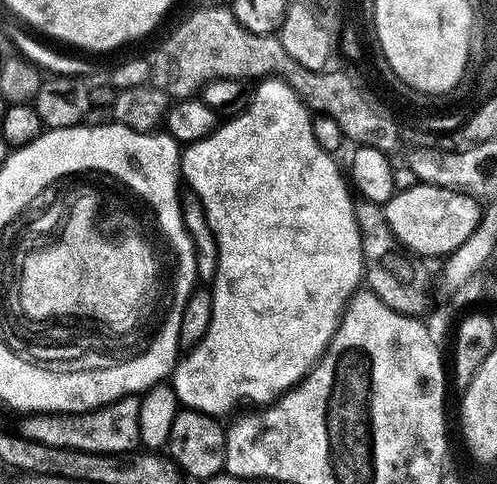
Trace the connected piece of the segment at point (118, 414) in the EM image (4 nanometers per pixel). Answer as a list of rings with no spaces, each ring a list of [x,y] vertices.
[[[125,395],[109,407],[100,407],[97,411],[88,411],[85,415],[27,416],[19,434],[28,440],[38,441],[42,445],[68,447],[74,451],[89,451],[102,455],[126,455],[137,450],[139,437],[140,395]]]

